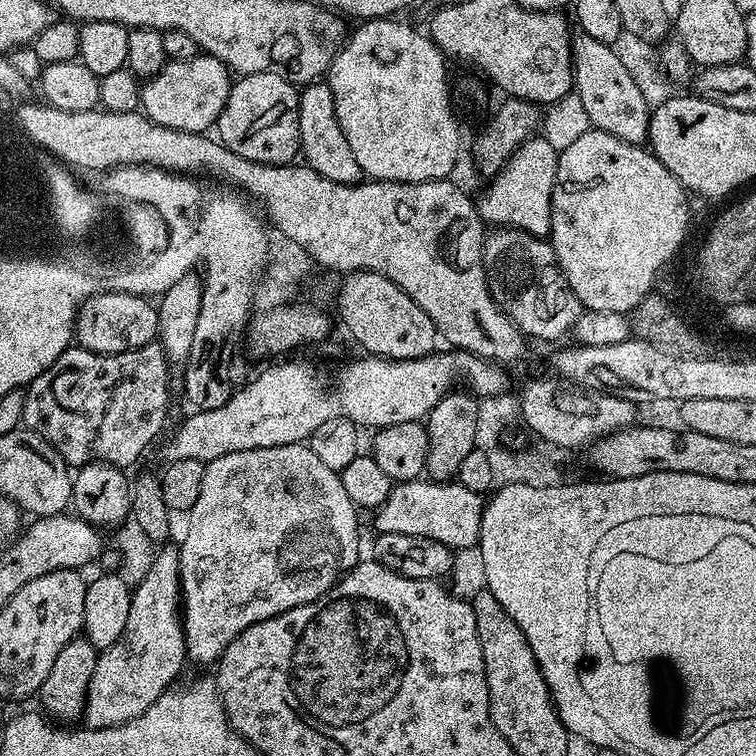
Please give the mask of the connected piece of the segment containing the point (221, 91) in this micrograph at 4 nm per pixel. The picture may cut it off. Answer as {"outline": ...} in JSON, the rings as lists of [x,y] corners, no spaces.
{"outline":[[[198,54],[188,60],[167,61],[162,71],[143,83],[139,91],[140,106],[155,124],[168,129],[204,134],[220,117],[231,85],[232,74],[228,65],[213,56]]]}

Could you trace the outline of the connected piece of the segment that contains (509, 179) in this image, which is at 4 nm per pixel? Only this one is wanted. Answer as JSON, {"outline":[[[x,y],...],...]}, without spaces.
{"outline":[[[536,134],[529,138],[513,156],[497,176],[487,181],[488,189],[478,196],[480,218],[488,226],[507,226],[521,228],[532,236],[547,237],[552,230],[552,195],[554,194],[554,178],[558,174],[558,152],[554,146],[544,140],[543,135]]]}

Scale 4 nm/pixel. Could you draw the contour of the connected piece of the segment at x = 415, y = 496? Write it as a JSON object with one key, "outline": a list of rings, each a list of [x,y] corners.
{"outline":[[[431,478],[402,480],[393,483],[384,505],[375,509],[375,531],[434,538],[434,542],[442,542],[453,550],[475,549],[480,542],[480,523],[485,503],[481,493],[466,490],[466,486],[458,482],[441,482]]]}

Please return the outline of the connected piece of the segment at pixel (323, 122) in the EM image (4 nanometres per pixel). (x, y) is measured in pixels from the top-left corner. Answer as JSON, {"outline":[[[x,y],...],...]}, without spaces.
{"outline":[[[326,82],[305,84],[299,94],[298,134],[303,163],[322,174],[322,178],[330,178],[330,182],[361,183],[362,173],[350,151],[350,142],[346,142],[346,134],[342,134],[342,126],[338,126],[338,110],[334,110],[334,94],[330,86]]]}

